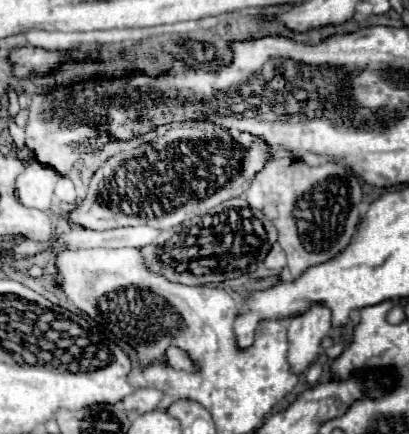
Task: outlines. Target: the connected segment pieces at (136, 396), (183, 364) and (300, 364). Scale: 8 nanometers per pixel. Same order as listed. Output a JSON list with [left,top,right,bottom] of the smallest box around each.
[[122,388,164,414],[164,346,196,372],[288,306,330,374]]

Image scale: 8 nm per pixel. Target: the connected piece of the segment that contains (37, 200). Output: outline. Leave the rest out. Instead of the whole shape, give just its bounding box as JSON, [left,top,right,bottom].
[16,162,60,210]

